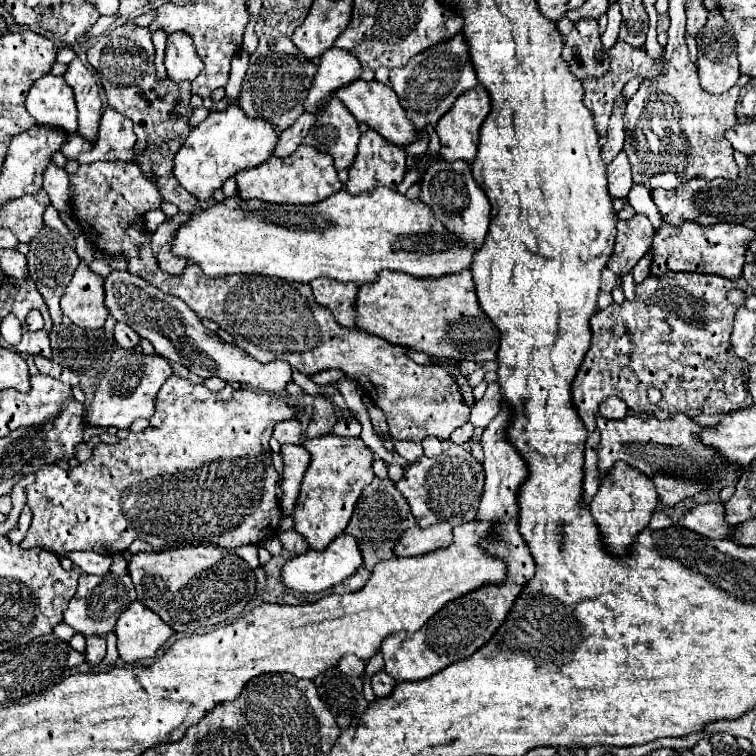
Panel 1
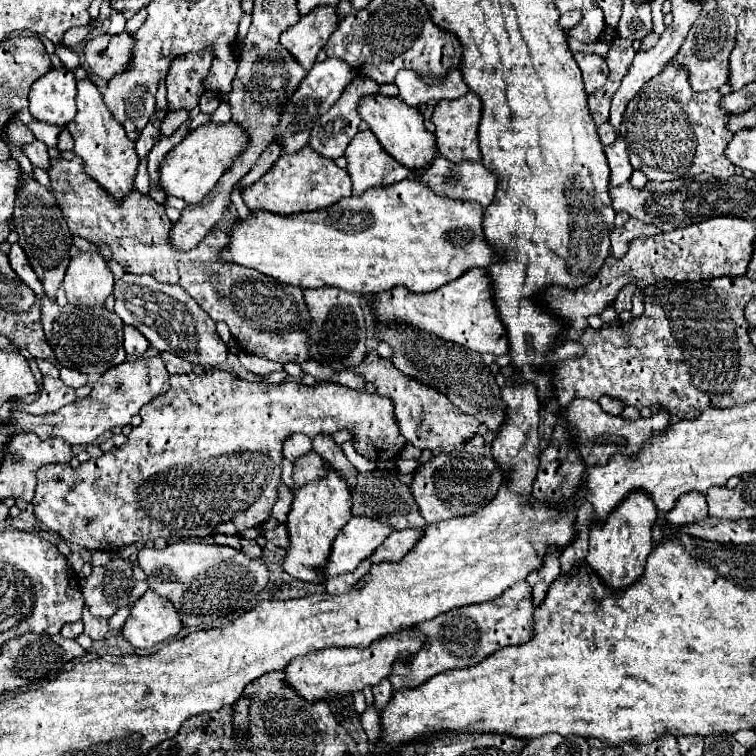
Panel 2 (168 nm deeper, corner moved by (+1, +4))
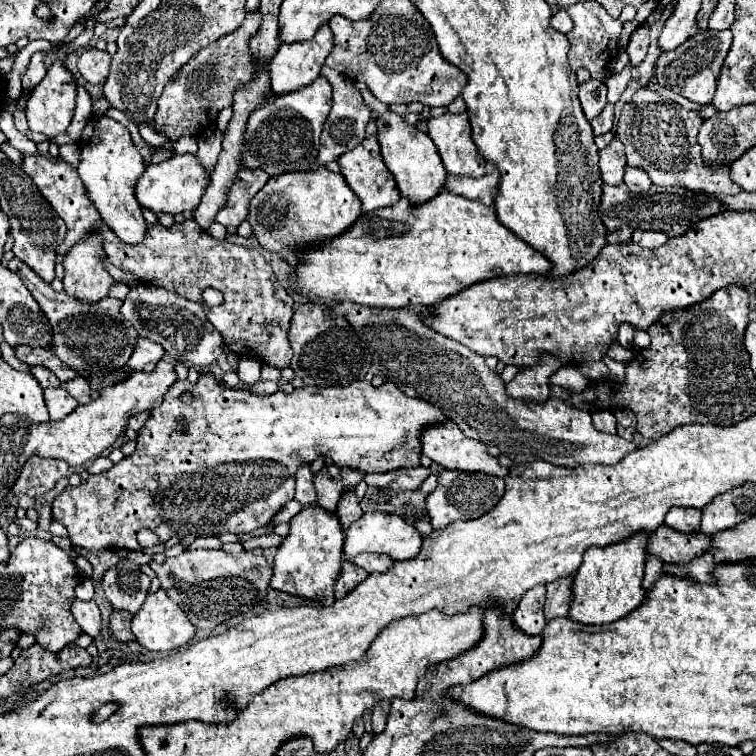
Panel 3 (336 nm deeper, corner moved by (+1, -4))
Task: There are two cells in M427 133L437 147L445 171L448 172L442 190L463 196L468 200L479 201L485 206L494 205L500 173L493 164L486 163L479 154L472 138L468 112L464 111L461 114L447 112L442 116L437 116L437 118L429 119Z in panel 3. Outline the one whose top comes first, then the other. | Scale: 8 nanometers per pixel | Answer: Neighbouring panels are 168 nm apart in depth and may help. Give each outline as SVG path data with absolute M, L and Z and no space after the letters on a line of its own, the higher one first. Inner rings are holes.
M468 112L437 116L428 120L428 131L431 140L437 147L438 153L444 164L445 171L462 177L481 178L486 173L486 161L481 157L472 138L471 123Z
M486 163L486 173L481 178L462 177L448 174L445 177L442 190L479 201L485 206L494 205L497 195L500 173L493 164Z

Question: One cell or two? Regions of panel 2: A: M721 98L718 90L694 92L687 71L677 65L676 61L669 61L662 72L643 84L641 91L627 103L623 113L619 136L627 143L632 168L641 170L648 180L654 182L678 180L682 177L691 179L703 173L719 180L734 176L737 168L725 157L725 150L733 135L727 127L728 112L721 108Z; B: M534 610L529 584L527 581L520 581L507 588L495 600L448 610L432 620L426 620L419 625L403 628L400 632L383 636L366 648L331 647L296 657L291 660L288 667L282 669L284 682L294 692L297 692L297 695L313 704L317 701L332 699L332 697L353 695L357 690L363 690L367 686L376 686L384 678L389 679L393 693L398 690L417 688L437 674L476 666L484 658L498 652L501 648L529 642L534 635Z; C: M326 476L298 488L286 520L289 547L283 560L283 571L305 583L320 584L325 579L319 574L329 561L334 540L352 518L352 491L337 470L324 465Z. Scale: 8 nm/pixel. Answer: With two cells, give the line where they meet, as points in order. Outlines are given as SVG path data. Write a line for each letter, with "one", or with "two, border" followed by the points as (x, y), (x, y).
A: one
B: two, border (418, 625), (425, 637), (424, 644), (408, 662), (397, 661), (389, 678)
C: one

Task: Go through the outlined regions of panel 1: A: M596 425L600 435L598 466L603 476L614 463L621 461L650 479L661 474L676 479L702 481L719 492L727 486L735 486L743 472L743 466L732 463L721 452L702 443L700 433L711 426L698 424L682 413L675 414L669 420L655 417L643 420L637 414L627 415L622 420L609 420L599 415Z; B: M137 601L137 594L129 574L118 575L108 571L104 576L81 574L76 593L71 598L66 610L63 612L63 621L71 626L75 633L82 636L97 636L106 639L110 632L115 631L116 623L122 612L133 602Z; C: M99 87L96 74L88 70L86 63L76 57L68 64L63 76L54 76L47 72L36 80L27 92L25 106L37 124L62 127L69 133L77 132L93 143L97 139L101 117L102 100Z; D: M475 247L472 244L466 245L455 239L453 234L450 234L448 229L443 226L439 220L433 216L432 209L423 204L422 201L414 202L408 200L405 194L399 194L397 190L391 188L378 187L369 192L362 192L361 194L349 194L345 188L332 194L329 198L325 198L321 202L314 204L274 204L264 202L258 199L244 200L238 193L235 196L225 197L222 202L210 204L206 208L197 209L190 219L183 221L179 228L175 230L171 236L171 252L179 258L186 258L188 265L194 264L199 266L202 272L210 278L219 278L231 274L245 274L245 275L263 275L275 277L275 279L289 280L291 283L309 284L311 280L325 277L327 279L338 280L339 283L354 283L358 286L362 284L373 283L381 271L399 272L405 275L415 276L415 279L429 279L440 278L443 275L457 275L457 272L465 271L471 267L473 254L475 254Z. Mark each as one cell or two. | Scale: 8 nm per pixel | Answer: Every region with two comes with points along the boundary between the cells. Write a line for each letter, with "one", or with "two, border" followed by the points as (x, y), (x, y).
A: one
B: one
C: two, border (63, 76), (63, 80), (73, 93), (77, 113), (77, 131)
D: one

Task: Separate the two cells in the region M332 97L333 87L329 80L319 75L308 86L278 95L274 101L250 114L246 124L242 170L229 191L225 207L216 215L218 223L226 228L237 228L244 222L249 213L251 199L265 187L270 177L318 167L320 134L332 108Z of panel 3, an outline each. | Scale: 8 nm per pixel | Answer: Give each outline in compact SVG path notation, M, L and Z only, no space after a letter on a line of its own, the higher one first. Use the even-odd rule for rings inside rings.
M319 75L308 86L278 95L274 101L250 114L246 124L242 169L261 168L269 177L284 172L306 171L318 167L320 134L332 108L333 87Z
M261 168L242 169L227 196L225 207L216 215L216 221L226 228L238 227L247 219L250 202L269 180L269 174Z

